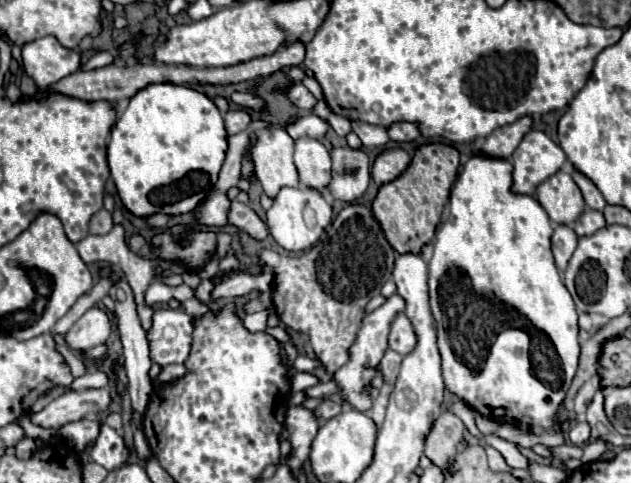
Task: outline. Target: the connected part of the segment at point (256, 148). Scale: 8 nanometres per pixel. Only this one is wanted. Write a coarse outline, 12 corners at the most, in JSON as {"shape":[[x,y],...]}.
{"shape":[[264,128],[250,148],[256,178],[274,198],[298,188],[294,140]]}

